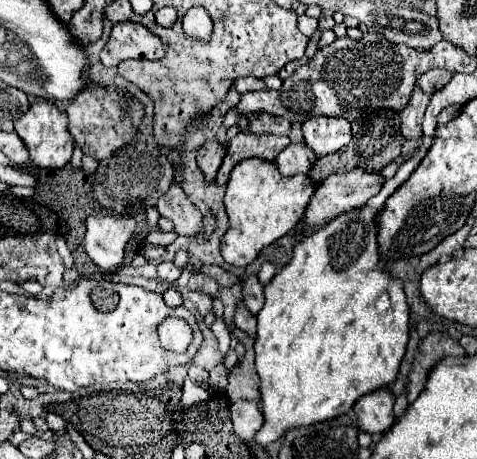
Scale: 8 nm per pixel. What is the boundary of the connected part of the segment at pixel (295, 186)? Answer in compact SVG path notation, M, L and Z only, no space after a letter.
M246 159L238 163L230 175L224 197L230 217L230 231L222 241L224 261L236 267L250 265L264 247L296 227L296 223L304 217L310 199L314 197L314 189L318 189L318 183L314 183L310 175L286 177L280 173L274 161Z

